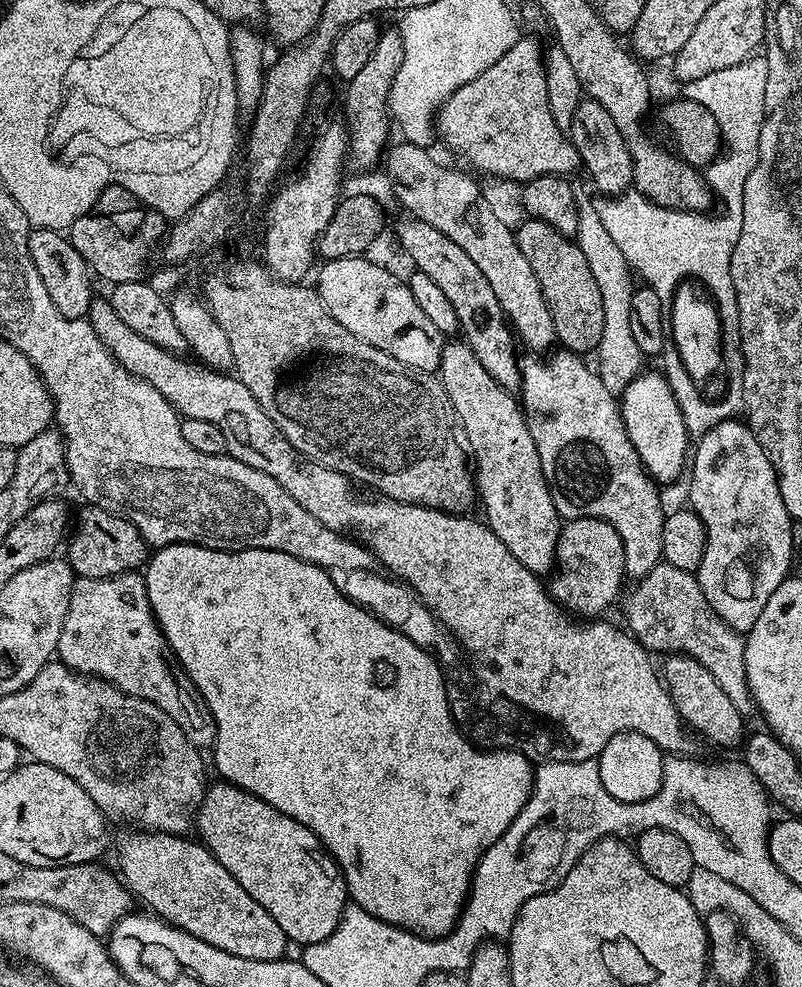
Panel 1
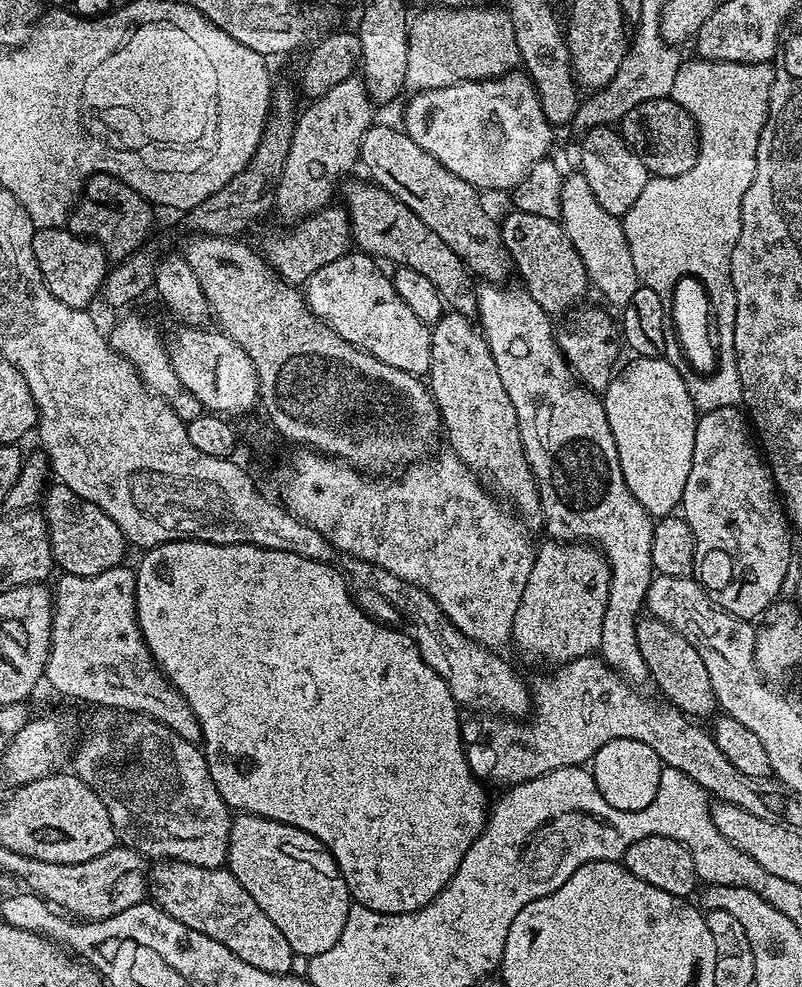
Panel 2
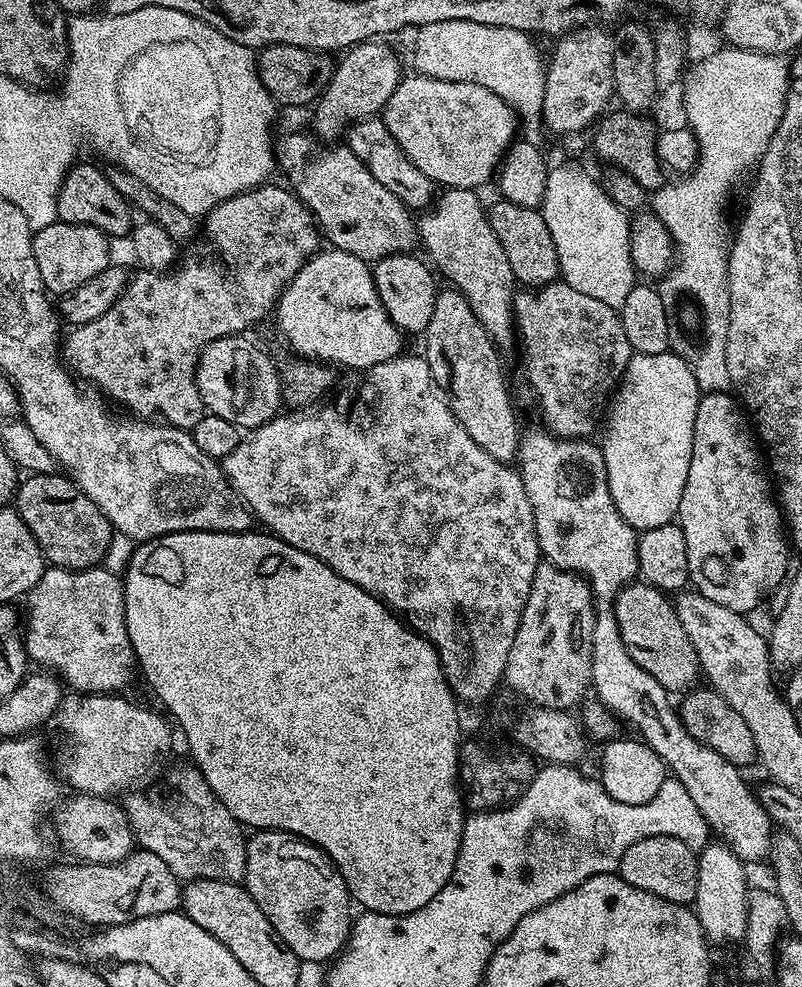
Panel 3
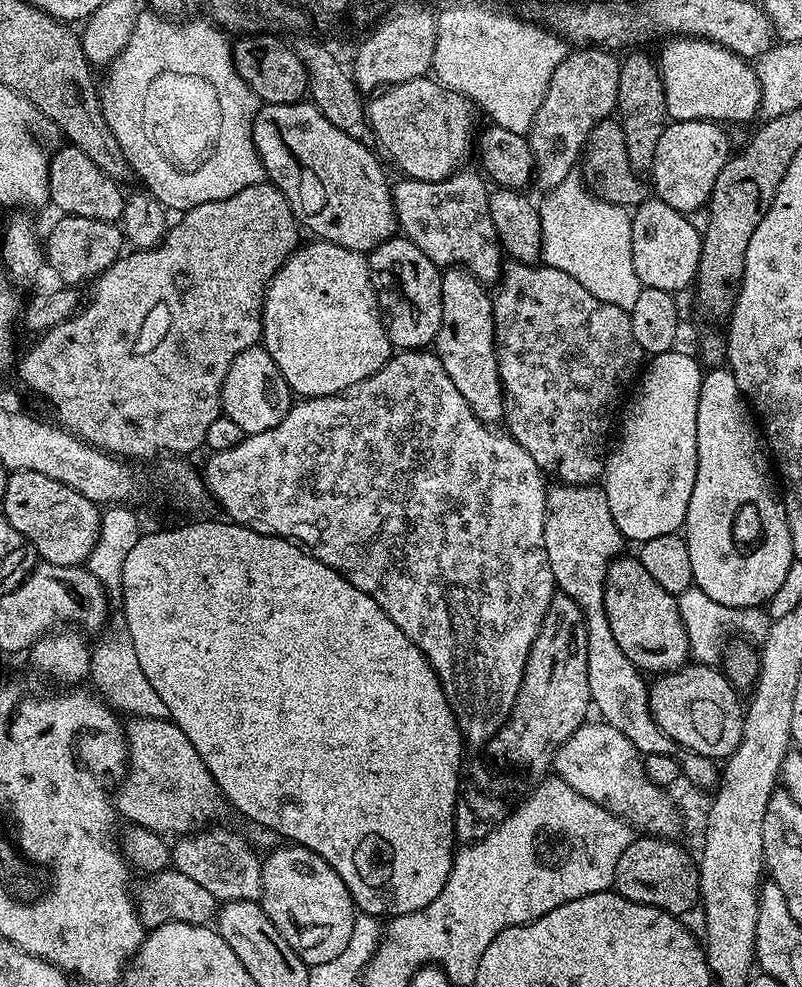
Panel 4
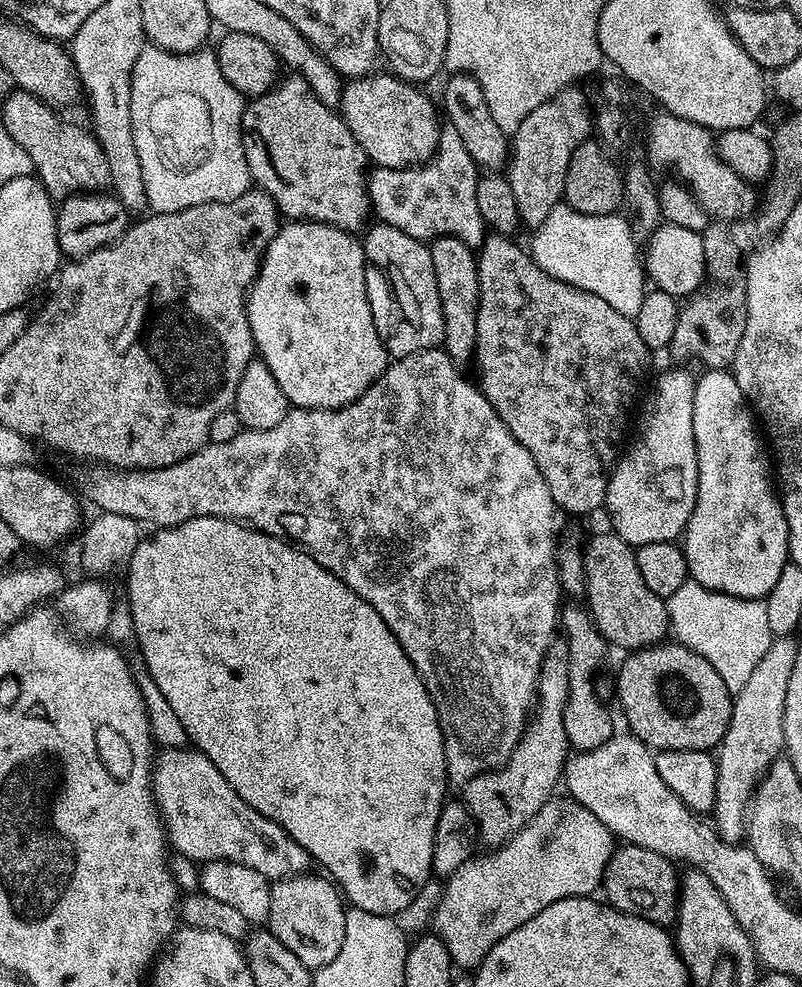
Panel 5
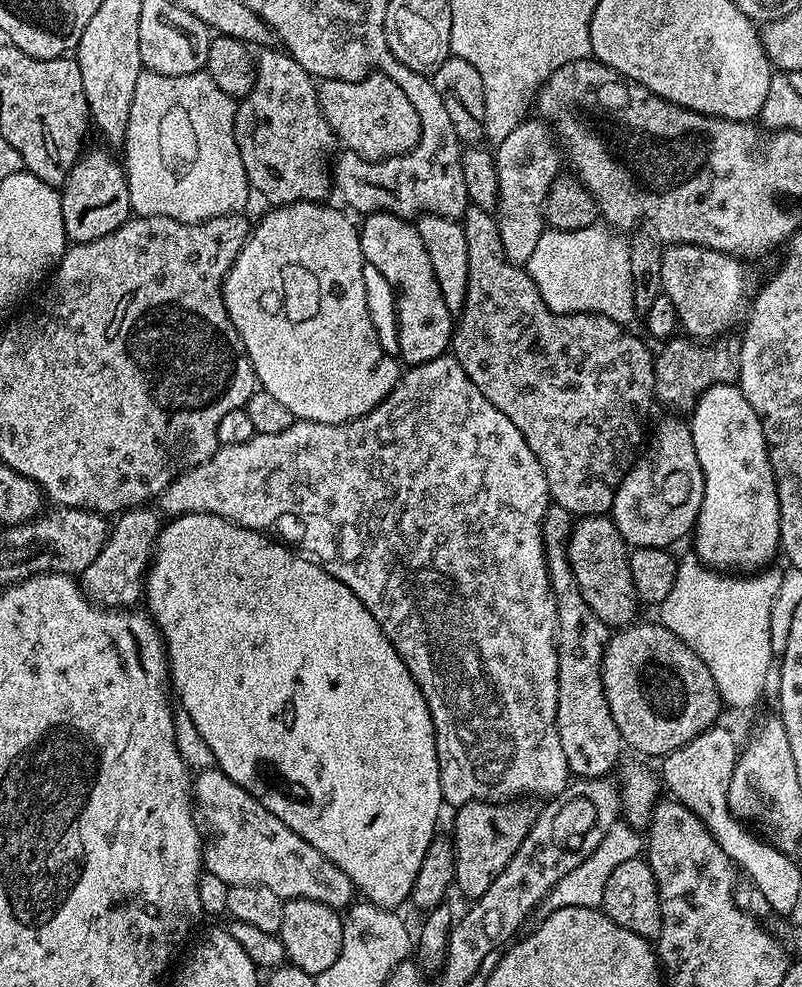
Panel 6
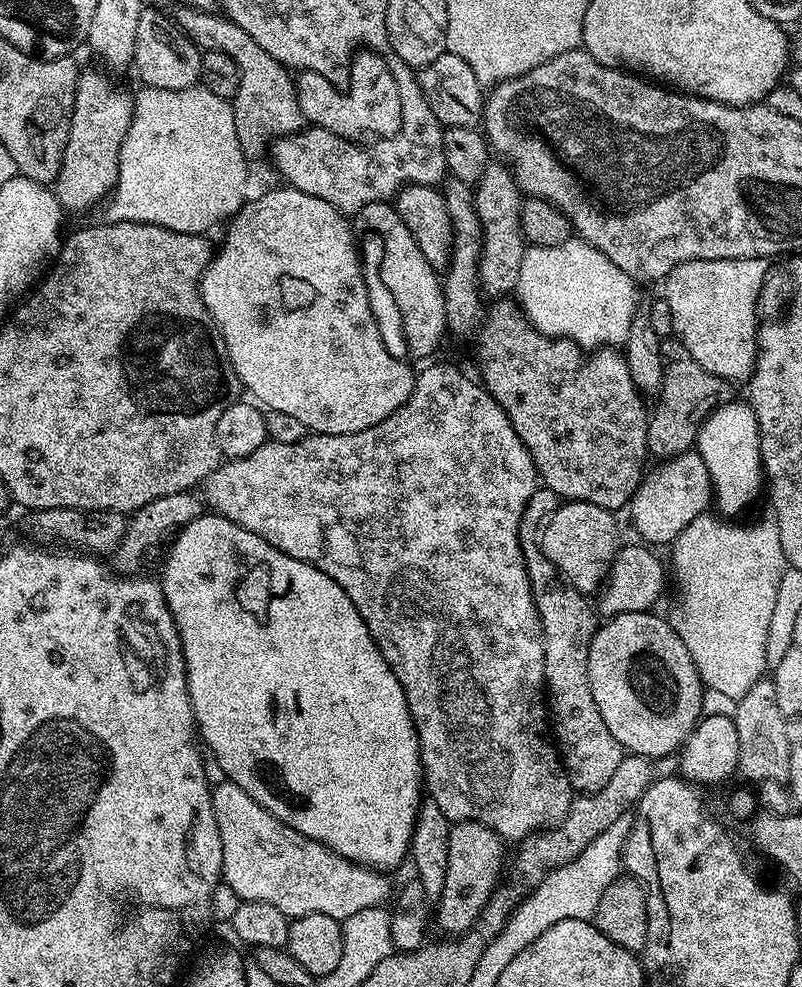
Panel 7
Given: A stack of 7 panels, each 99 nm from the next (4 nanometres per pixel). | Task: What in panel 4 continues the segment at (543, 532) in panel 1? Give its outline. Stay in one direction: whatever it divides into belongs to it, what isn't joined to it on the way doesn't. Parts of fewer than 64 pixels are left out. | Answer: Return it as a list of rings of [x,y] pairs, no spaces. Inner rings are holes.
[[[453,266],[443,269],[440,281],[442,322],[434,341],[434,354],[476,417],[486,425],[499,425],[504,418],[504,391],[496,362],[492,297],[466,268]]]

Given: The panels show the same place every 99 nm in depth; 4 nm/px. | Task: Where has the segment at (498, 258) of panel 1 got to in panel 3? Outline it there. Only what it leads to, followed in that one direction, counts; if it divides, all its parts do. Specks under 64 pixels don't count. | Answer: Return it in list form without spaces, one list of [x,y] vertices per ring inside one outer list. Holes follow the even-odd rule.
[[[383,119],[355,121],[347,129],[346,146],[360,159],[362,166],[366,166],[366,170],[370,170],[370,174],[374,174],[374,178],[378,178],[378,182],[382,182],[382,186],[386,186],[386,190],[390,190],[390,194],[397,196],[410,210],[424,210],[433,203],[432,180],[422,174],[422,170],[418,170],[410,158],[406,158],[402,146],[398,146],[390,130],[386,130]]]

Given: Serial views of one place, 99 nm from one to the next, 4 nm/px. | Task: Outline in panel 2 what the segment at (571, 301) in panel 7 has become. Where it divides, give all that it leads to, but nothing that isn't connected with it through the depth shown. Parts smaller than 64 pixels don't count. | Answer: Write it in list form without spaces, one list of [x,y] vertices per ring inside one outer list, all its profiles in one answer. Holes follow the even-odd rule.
[[[573,174],[564,177],[559,221],[564,225],[570,242],[574,242],[574,250],[578,250],[582,266],[586,266],[591,287],[595,291],[597,288],[609,300],[609,305],[617,304],[617,309],[623,310],[630,302],[630,298],[634,298],[641,283],[634,270],[621,217],[607,213],[598,204],[598,199],[594,198],[594,192],[590,190],[586,178],[581,174]]]

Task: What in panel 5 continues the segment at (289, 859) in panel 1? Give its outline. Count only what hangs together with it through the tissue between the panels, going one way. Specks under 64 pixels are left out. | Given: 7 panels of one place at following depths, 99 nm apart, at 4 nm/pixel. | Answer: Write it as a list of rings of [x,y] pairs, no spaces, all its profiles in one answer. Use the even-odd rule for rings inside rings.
[[[301,874],[286,876],[272,884],[270,918],[267,931],[273,932],[302,962],[315,970],[326,966],[338,955],[342,938],[346,934],[346,900],[339,887],[327,875]]]

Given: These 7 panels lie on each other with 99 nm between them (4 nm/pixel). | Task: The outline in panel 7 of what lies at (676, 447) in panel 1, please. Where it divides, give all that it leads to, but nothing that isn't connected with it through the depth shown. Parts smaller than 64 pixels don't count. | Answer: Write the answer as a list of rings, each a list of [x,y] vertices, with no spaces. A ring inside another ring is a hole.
[[[683,452],[663,461],[641,479],[640,485],[630,501],[632,524],[641,541],[649,546],[671,545],[672,541],[694,522],[694,518],[705,515],[713,503],[712,479],[702,462],[699,452]]]

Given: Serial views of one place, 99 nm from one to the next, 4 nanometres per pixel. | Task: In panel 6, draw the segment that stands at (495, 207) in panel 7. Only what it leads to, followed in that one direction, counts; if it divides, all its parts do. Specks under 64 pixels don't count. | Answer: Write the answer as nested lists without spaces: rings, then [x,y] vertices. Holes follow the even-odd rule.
[[[525,118],[494,148],[500,195],[494,219],[498,226],[498,234],[502,238],[502,250],[506,258],[510,263],[521,266],[527,265],[530,254],[534,254],[538,246],[538,238],[542,238],[546,230],[544,218],[546,194],[562,172],[561,149],[555,139],[544,140],[545,125],[539,119],[536,120]]]

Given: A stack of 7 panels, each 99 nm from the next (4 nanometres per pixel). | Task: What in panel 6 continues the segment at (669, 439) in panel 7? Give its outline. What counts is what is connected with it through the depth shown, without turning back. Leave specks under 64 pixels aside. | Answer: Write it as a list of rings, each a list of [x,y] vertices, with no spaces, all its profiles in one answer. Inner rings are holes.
[[[672,338],[663,345],[661,352],[655,353],[656,362],[656,400],[666,407],[673,408],[673,413],[688,414],[696,407],[698,398],[715,384],[736,384],[740,378],[740,340],[732,338],[717,338],[711,342],[697,342],[692,338]]]

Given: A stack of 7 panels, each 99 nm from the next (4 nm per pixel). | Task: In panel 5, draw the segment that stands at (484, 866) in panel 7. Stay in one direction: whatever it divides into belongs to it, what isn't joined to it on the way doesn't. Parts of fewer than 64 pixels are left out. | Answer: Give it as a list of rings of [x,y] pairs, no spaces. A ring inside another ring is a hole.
[[[553,643],[549,653],[544,657],[544,665],[540,668],[540,683],[538,695],[534,705],[534,715],[529,719],[528,727],[524,729],[518,746],[512,752],[512,756],[501,768],[495,768],[493,772],[484,772],[480,776],[469,780],[463,785],[464,804],[480,831],[480,840],[489,844],[489,849],[495,850],[505,844],[516,832],[521,832],[532,821],[534,814],[546,806],[546,802],[553,799],[552,792],[561,783],[566,757],[570,752],[570,745],[566,738],[566,726],[564,725],[564,707],[568,701],[568,649],[563,643]]]

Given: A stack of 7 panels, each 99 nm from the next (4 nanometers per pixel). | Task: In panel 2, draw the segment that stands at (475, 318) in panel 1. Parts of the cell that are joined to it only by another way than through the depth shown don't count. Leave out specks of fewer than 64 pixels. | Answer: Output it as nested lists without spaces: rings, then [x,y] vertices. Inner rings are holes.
[[[356,180],[353,184],[345,183],[342,188],[342,196],[344,192],[345,200],[343,203],[348,210],[355,247],[373,258],[385,256],[392,263],[392,266],[418,270],[418,274],[422,274],[429,282],[434,282],[438,294],[451,311],[460,312],[469,318],[475,317],[476,289],[474,276],[462,257],[454,254],[454,250],[450,250],[450,246],[446,246],[446,242],[442,242],[442,238],[438,238],[438,234],[434,234],[434,230],[430,230],[430,226],[426,226],[426,222],[422,222],[422,218],[418,218],[418,214],[414,214],[414,210],[410,210],[410,206],[402,206],[402,202],[398,202],[398,198],[394,198],[379,184],[367,183],[363,184],[362,181]]]

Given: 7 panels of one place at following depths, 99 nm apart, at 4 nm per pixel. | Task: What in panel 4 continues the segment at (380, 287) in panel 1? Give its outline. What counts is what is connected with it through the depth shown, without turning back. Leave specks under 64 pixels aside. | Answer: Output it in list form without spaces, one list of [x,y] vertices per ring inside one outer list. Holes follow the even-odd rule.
[[[316,238],[311,242],[313,244],[306,245],[307,243],[305,243],[303,246],[297,247],[296,251],[289,256],[288,261],[274,274],[274,278],[268,284],[267,292],[264,293],[264,312],[260,315],[262,346],[270,354],[270,358],[274,358],[282,378],[286,378],[289,389],[295,395],[297,392],[297,397],[300,398],[333,396],[338,392],[344,392],[350,386],[370,378],[370,374],[382,370],[384,363],[394,354],[392,344],[388,341],[386,321],[380,310],[380,301],[376,298],[376,290],[372,283],[372,273],[368,270],[367,259],[361,253],[354,250],[346,250],[342,246],[330,243],[329,240]]]

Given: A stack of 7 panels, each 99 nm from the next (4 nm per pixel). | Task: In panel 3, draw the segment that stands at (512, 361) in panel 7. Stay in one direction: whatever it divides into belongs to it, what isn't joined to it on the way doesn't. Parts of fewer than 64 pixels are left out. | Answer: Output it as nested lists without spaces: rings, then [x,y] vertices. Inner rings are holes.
[[[563,282],[541,284],[531,290],[517,291],[512,310],[519,343],[524,343],[524,376],[529,386],[536,391],[540,416],[544,419],[543,427],[557,438],[591,437],[596,423],[599,420],[601,423],[606,405],[634,354],[630,338],[626,338],[626,330],[622,330],[619,311]]]

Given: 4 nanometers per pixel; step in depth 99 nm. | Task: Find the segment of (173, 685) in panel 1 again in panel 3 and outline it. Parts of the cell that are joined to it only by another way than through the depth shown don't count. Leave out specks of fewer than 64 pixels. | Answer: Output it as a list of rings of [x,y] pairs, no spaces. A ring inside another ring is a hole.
[[[48,566],[42,578],[26,593],[27,600],[28,620],[26,616],[22,635],[29,661],[37,660],[41,669],[51,670],[69,689],[80,694],[120,694],[132,679],[137,679],[136,655],[126,630],[124,581],[117,573],[105,566],[79,570]]]

